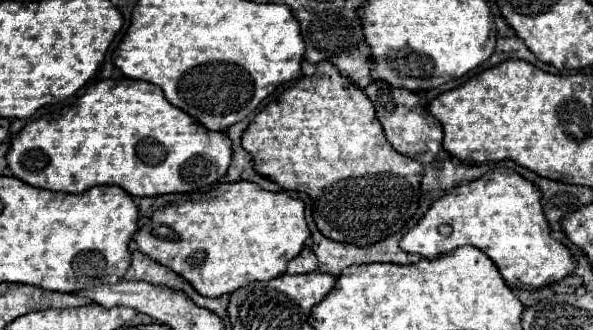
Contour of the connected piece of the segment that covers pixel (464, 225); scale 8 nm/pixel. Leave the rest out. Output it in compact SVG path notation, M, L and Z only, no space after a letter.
M497 167L471 183L463 183L435 201L399 245L403 251L427 259L445 255L461 245L473 245L497 265L511 289L543 289L565 279L577 267L569 247L551 237L551 227L541 215L537 187L507 167Z

